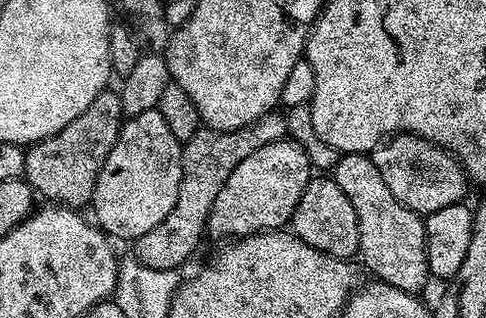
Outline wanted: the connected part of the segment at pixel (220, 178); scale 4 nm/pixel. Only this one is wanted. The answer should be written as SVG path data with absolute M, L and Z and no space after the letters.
M203 126L185 141L183 144L181 190L177 194L175 209L160 224L153 226L153 230L149 230L149 234L139 237L133 244L133 248L135 248L134 255L145 266L175 270L178 269L178 264L185 263L194 254L195 247L199 244L199 239L204 239L207 215L211 212L211 206L215 201L217 190L226 182L229 174L241 159L240 153L235 153L235 138L232 133L217 132L214 128Z

